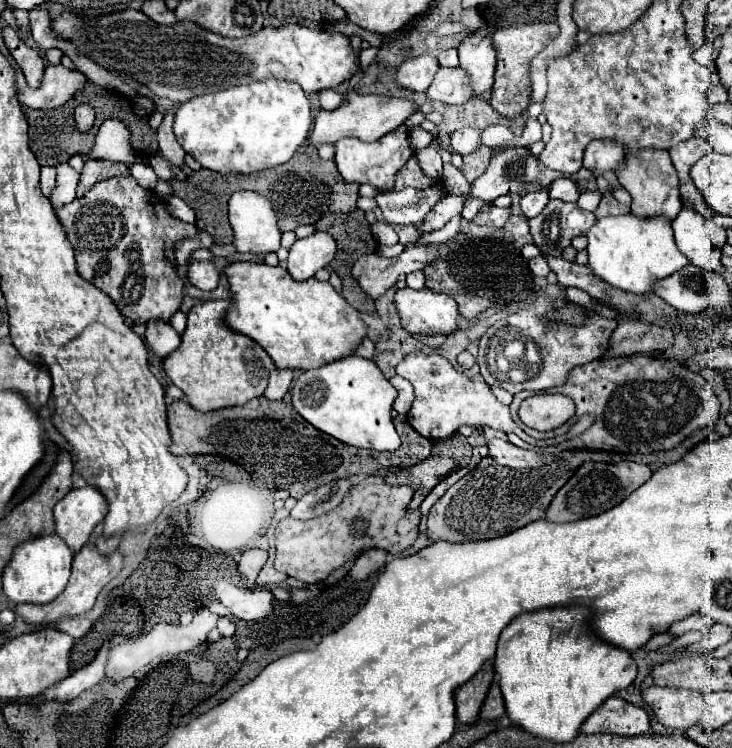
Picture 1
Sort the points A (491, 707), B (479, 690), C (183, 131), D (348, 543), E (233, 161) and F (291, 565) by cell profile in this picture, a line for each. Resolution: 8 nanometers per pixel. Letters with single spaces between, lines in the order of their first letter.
A
B
C E
D F

